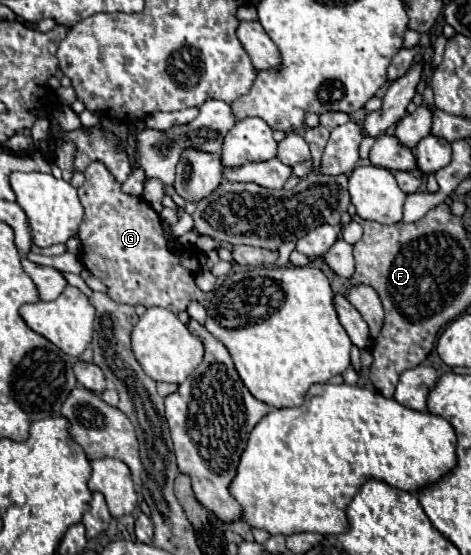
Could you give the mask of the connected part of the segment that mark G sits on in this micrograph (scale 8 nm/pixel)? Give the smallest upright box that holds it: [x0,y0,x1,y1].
[77,161,205,315]

